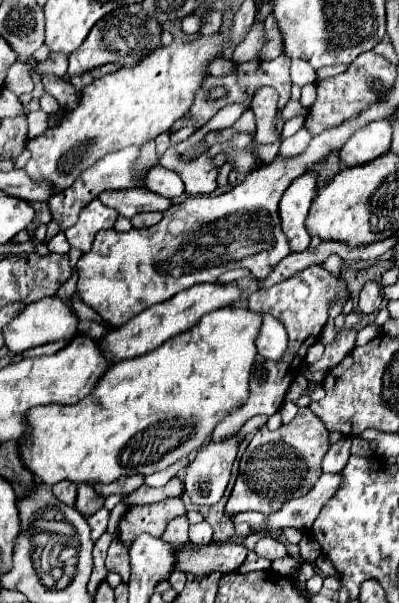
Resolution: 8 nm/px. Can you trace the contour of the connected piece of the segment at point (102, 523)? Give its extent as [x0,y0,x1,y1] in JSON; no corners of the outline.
[88,508,108,540]

